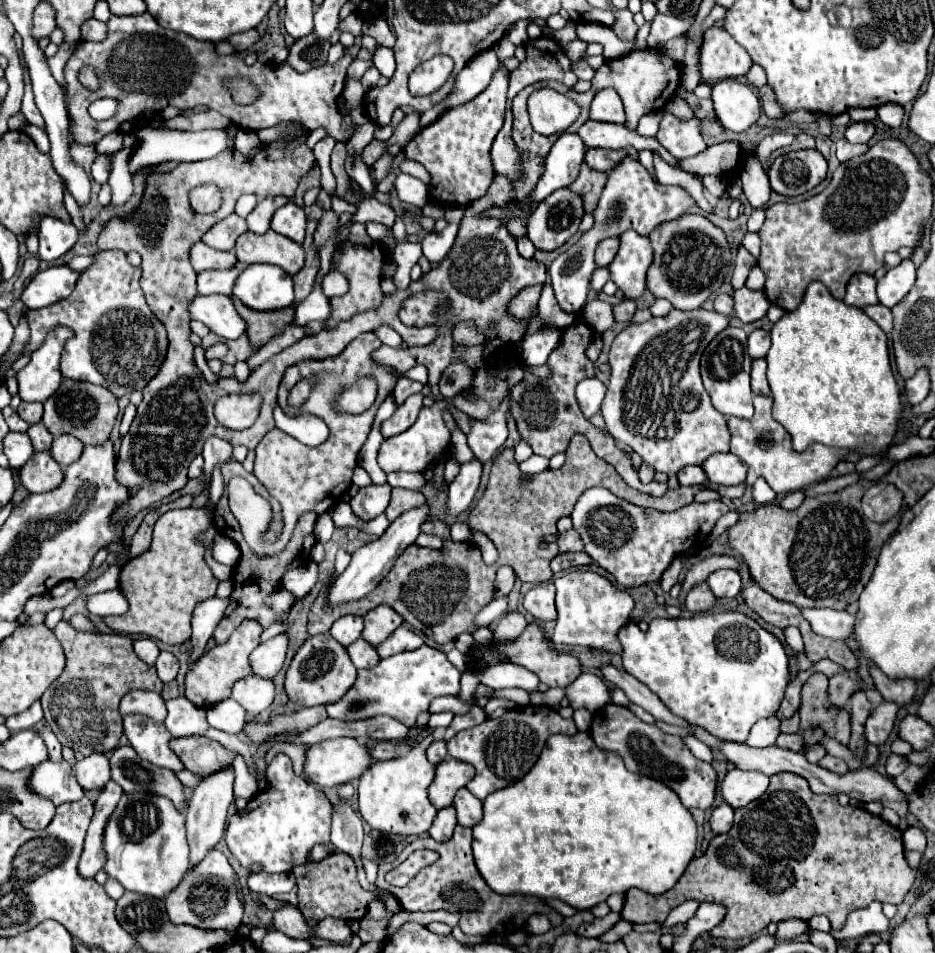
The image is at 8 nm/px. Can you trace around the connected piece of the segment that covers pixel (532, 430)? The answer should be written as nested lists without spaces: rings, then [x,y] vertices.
[[[574,323],[566,329],[562,329],[560,343],[546,361],[546,365],[550,367],[550,377],[536,379],[536,375],[532,375],[532,373],[524,375],[524,379],[520,383],[516,383],[516,387],[512,387],[512,391],[510,391],[510,415],[514,417],[514,421],[518,425],[518,433],[520,433],[522,441],[526,441],[536,455],[544,455],[550,459],[556,453],[564,453],[568,449],[570,439],[576,433],[582,433],[592,443],[594,453],[598,457],[602,457],[606,463],[610,463],[630,487],[638,489],[642,493],[660,497],[668,489],[666,483],[656,483],[656,481],[642,483],[638,479],[638,473],[632,469],[626,453],[616,447],[616,439],[610,433],[594,427],[588,419],[584,419],[584,415],[578,407],[578,401],[574,395],[576,385],[586,377],[594,377],[594,373],[596,373],[594,363],[586,357],[586,349],[590,347],[592,341],[594,341],[594,329],[586,323]]]

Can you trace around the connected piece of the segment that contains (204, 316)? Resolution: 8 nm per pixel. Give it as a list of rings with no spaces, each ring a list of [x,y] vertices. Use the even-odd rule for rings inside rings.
[[[196,295],[192,303],[188,303],[188,313],[192,319],[202,321],[212,333],[228,341],[238,339],[246,331],[246,323],[228,295]]]

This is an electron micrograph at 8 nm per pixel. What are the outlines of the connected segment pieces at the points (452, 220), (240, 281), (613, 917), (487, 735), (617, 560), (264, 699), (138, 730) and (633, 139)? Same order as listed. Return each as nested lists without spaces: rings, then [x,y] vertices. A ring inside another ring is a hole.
[[[446,207],[448,227],[440,233],[430,233],[422,239],[424,257],[430,263],[440,263],[452,249],[452,243],[456,241],[456,235],[458,235],[458,223],[462,219],[462,213],[464,213],[464,207]]]
[[[248,265],[236,279],[232,295],[260,311],[290,307],[294,301],[292,277],[276,265]]]
[[[608,913],[606,917],[602,917],[602,919],[594,919],[590,925],[582,925],[580,929],[578,929],[578,935],[582,935],[582,937],[600,937],[600,935],[604,935],[614,923],[618,923],[622,917],[620,917],[620,913]]]
[[[526,705],[512,711],[506,711],[498,719],[486,719],[484,723],[460,731],[456,737],[448,741],[448,753],[456,757],[458,761],[466,761],[474,765],[476,775],[466,785],[466,789],[478,797],[486,799],[492,791],[508,787],[516,781],[520,781],[530,767],[536,763],[542,747],[546,745],[548,733],[564,733],[564,735],[576,735],[576,723],[574,719],[562,719],[552,707],[538,707],[538,705]]]
[[[588,489],[578,499],[572,511],[574,529],[584,541],[584,551],[606,571],[610,571],[618,583],[628,587],[640,587],[644,583],[660,581],[668,565],[680,555],[698,549],[706,543],[716,521],[726,515],[730,507],[722,501],[710,503],[690,503],[674,513],[662,513],[656,509],[636,507],[634,503],[616,497],[608,489]],[[700,533],[702,537],[696,537]]]
[[[248,675],[234,685],[232,699],[236,699],[248,715],[258,715],[270,707],[274,699],[274,685],[270,679]]]
[[[130,715],[124,717],[124,735],[144,761],[150,761],[164,769],[184,771],[184,763],[180,763],[178,755],[168,747],[172,735],[164,725],[140,715]]]
[[[588,119],[578,135],[582,137],[582,141],[586,143],[586,147],[602,147],[602,149],[624,149],[628,145],[636,147],[636,151],[640,149],[650,149],[650,151],[658,151],[658,154],[670,165],[680,168],[679,159],[673,157],[664,147],[660,147],[660,143],[654,137],[640,137],[636,131],[628,131],[624,125],[618,123],[600,123],[600,121],[592,121]]]

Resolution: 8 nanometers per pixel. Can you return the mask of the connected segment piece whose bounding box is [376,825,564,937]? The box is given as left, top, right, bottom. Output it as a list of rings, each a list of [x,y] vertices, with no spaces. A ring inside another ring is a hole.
[[[456,825],[452,839],[446,841],[446,843],[438,843],[432,837],[420,837],[414,843],[410,843],[394,863],[386,863],[386,865],[380,867],[376,885],[382,887],[382,889],[388,889],[400,901],[402,909],[406,909],[406,911],[444,909],[444,911],[458,913],[460,915],[460,929],[466,935],[486,935],[486,937],[490,933],[492,935],[508,935],[508,933],[524,929],[528,919],[536,913],[546,913],[546,917],[550,919],[550,923],[554,927],[562,925],[564,917],[556,909],[552,909],[548,903],[544,903],[542,899],[528,897],[528,895],[498,895],[498,893],[494,893],[486,885],[486,881],[482,879],[482,875],[478,873],[478,869],[474,865],[470,843],[472,843],[472,829],[462,827],[462,825]],[[414,849],[434,849],[440,855],[440,859],[434,865],[422,869],[406,887],[390,885],[384,879],[384,875],[390,869],[394,869],[396,865],[400,865]]]

